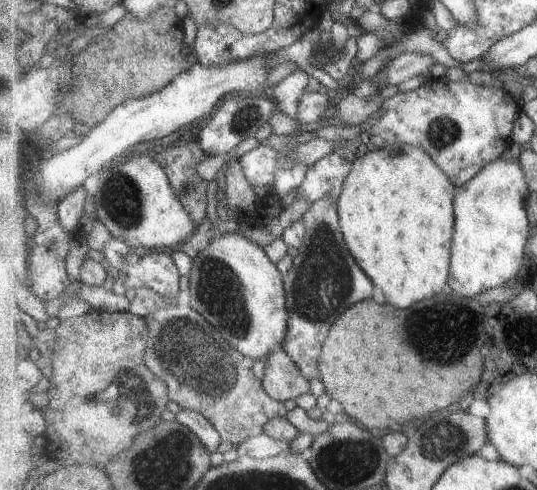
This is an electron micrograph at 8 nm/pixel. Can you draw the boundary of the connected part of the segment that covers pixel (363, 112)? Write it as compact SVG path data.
M347 91L335 103L337 107L335 116L339 116L344 122L345 129L349 126L363 124L375 112L382 112L385 99L379 95L379 92L373 93L370 97L358 97Z

